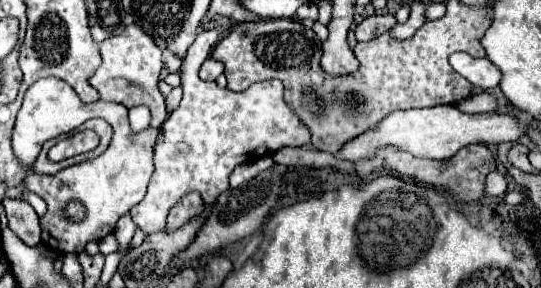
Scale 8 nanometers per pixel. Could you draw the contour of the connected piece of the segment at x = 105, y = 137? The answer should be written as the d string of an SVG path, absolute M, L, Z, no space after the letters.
M90 120L90 122L84 122L80 128L90 128L90 130L94 130L100 138L102 138L102 142L98 144L98 148L92 152L94 156L98 156L98 154L102 154L106 148L108 148L108 144L110 144L110 138L112 138L112 128L104 122L104 120Z

